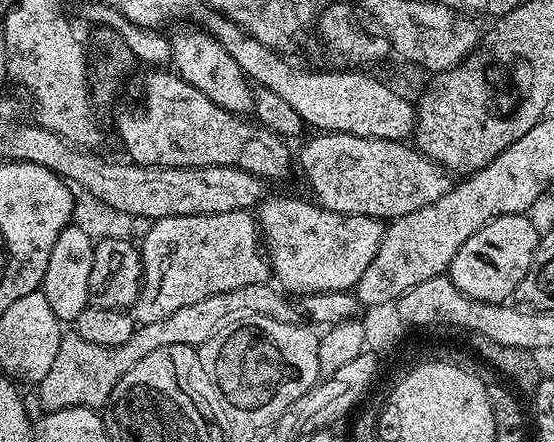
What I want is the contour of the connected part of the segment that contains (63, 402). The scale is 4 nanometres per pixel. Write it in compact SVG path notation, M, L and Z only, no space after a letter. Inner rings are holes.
M249 283L233 291L209 295L209 299L200 299L198 303L189 303L189 307L181 307L166 319L157 319L157 323L139 325L135 333L129 335L129 339L125 339L125 343L121 343L115 349L89 343L89 339L81 339L81 335L74 331L64 332L53 367L37 385L40 410L52 413L82 405L86 409L102 410L113 395L113 387L117 387L120 379L137 363L141 363L141 359L145 359L149 351L157 351L157 347L174 345L198 347L213 339L213 335L217 335L221 327L234 321L244 321L254 317L268 317L294 325L300 320L301 313L296 306L296 310L291 306L290 300L292 298L276 288L274 284Z

